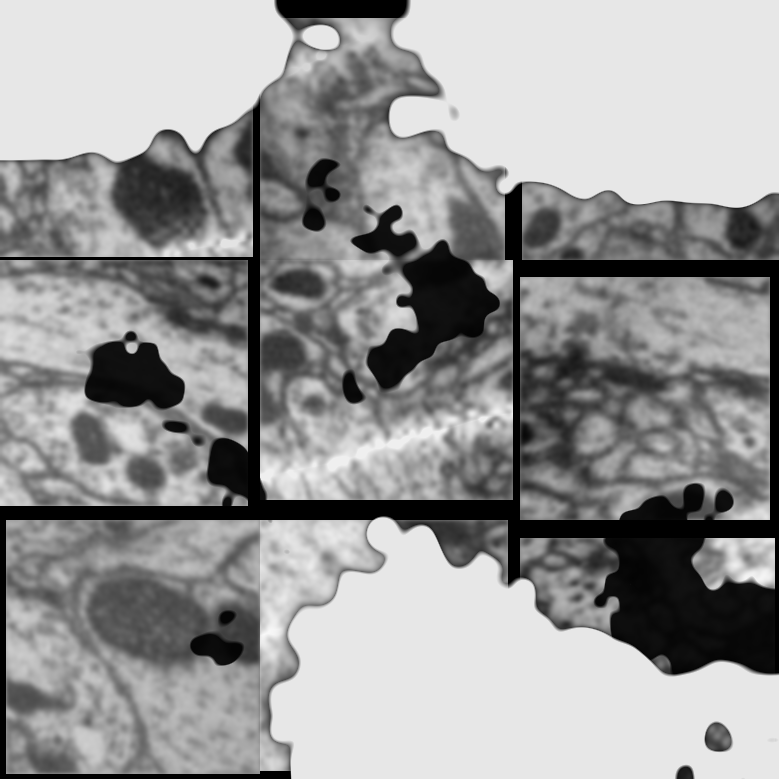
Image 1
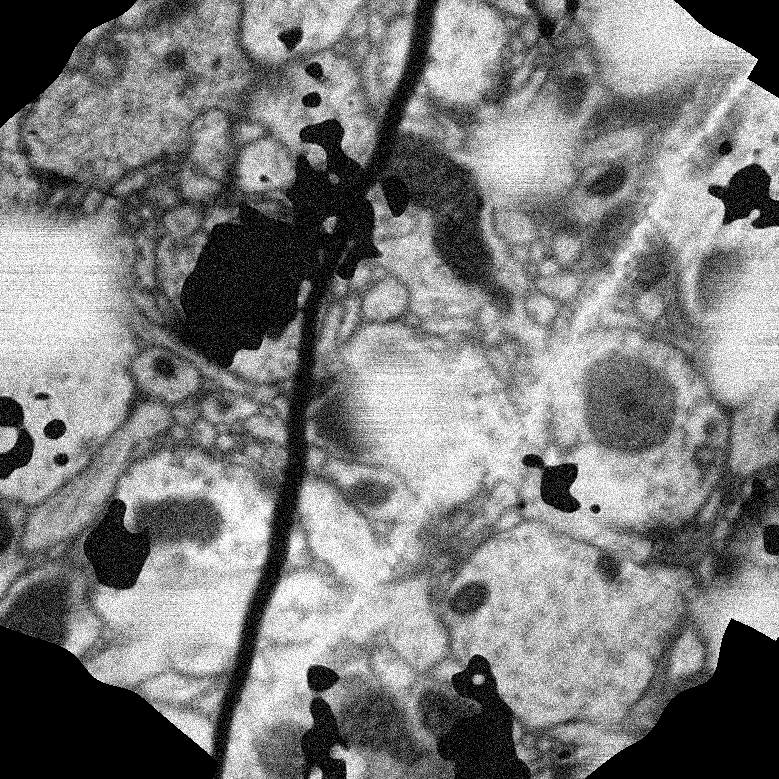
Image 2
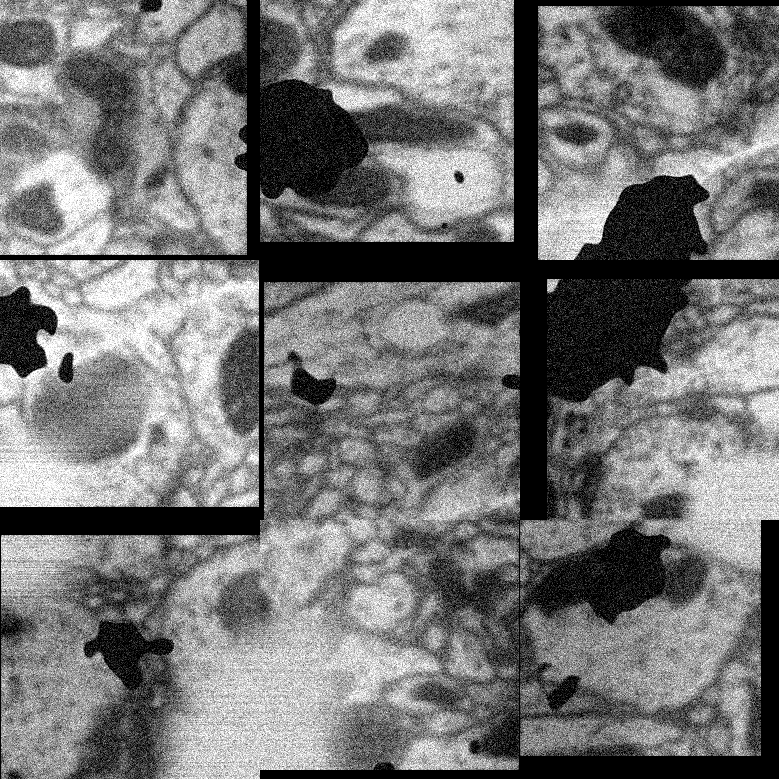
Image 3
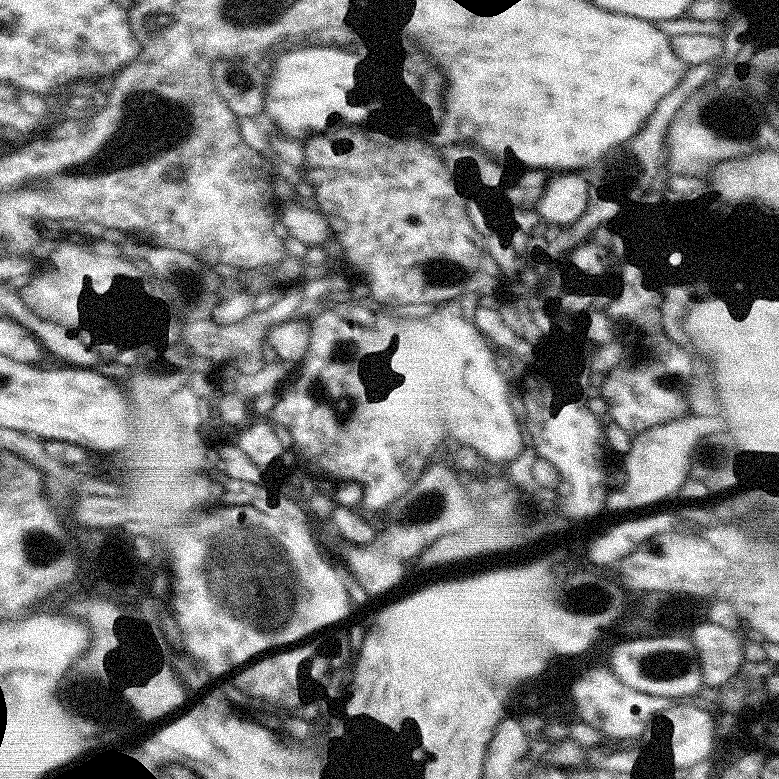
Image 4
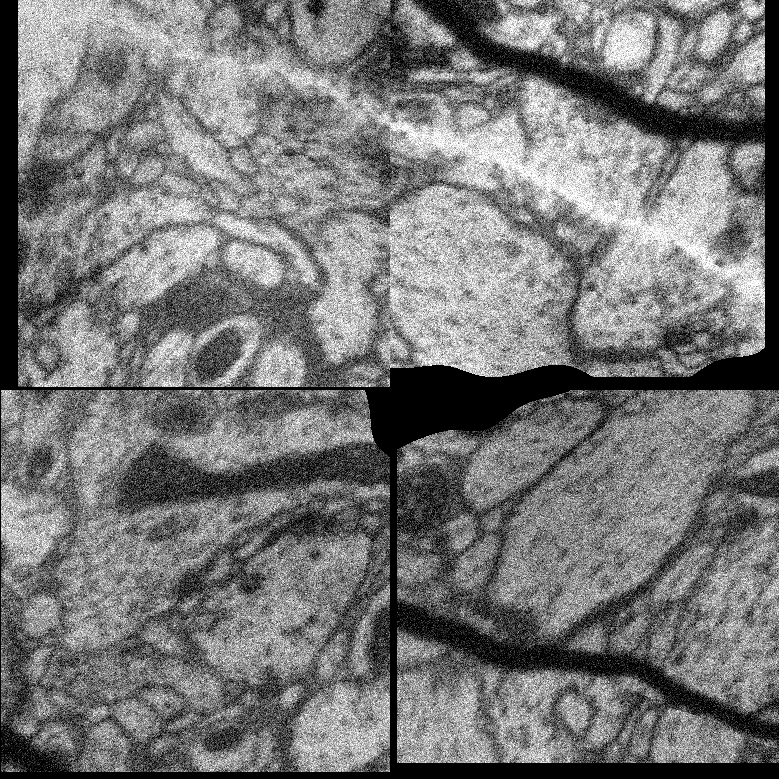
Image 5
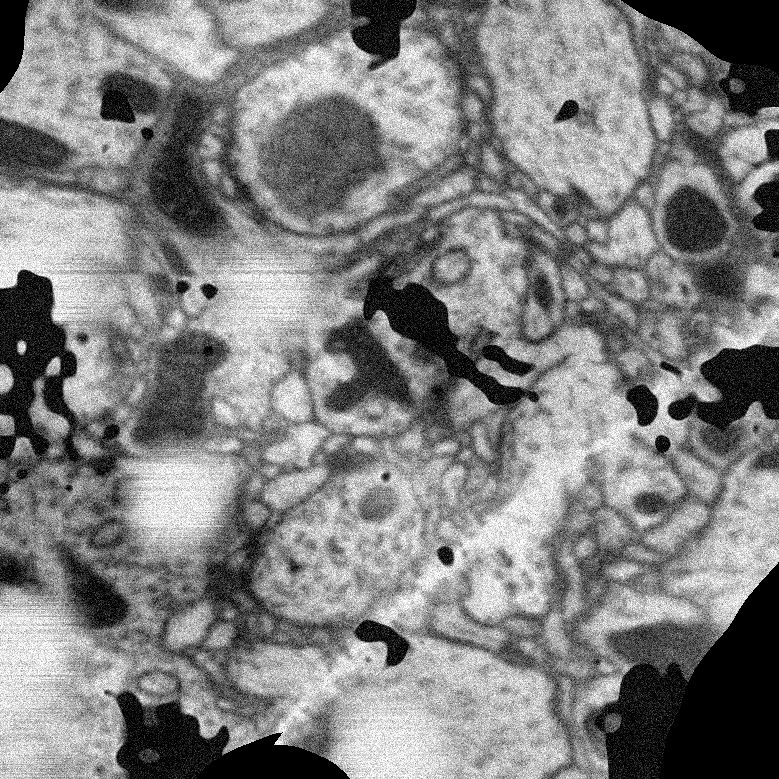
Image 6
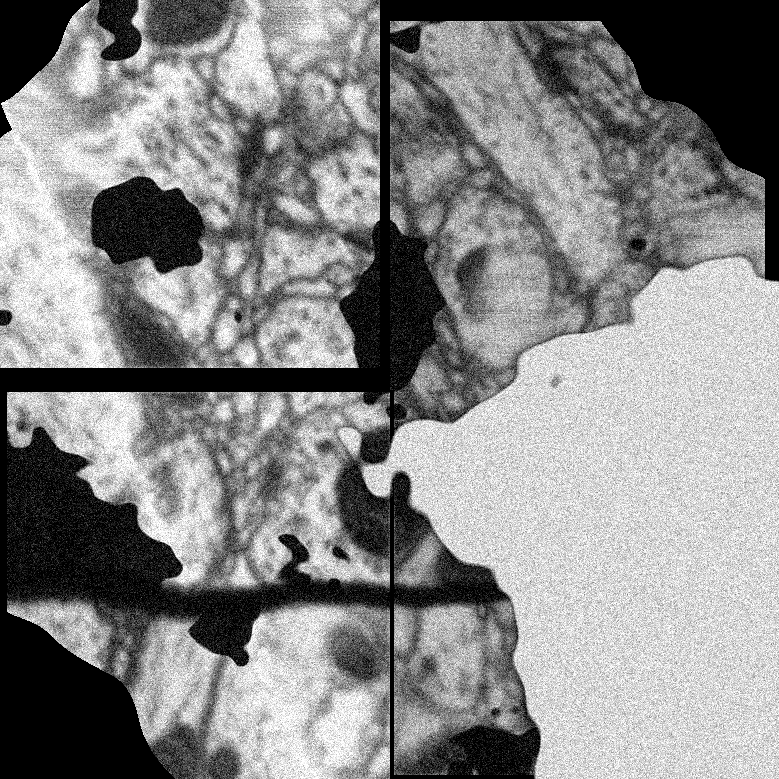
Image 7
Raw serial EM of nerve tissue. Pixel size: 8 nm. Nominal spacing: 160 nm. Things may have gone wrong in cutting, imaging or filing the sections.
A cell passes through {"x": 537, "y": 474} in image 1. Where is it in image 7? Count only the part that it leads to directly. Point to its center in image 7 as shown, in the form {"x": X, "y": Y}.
{"x": 363, "y": 195}

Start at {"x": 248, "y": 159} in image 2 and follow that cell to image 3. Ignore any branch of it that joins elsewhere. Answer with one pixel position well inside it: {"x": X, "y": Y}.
{"x": 775, "y": 410}

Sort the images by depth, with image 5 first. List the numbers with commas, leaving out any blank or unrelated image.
5, 4, 6, 2, 3, 7, 1

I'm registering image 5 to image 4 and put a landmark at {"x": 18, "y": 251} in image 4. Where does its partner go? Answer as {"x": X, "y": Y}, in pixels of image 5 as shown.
{"x": 342, "y": 494}

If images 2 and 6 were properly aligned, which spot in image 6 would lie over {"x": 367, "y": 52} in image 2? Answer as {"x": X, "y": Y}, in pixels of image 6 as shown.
{"x": 62, "y": 576}

